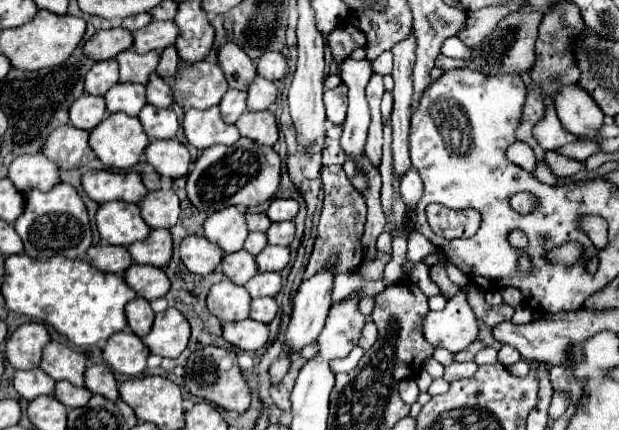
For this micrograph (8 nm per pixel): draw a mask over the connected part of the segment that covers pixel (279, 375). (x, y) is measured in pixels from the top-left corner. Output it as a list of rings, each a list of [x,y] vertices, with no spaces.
[[[283,351],[283,353],[279,355],[279,359],[271,365],[271,381],[273,381],[273,383],[279,383],[279,381],[287,375],[289,365],[291,365],[291,353],[289,353],[289,351]]]

